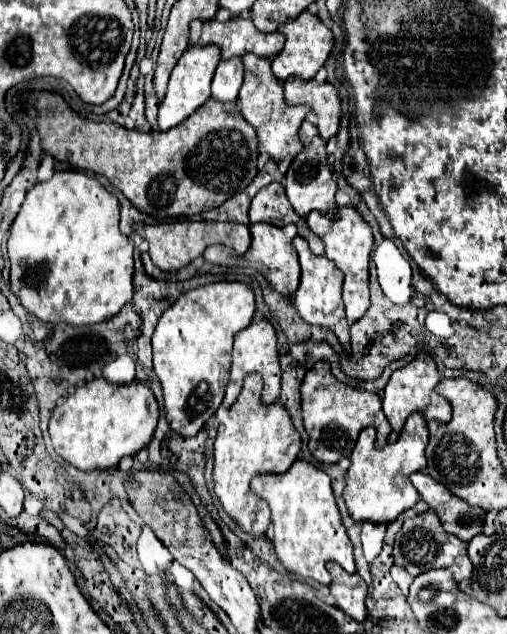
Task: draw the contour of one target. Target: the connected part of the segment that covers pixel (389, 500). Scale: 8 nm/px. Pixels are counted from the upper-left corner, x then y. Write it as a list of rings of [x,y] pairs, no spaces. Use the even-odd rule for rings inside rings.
[[[412,413],[398,437],[396,443],[388,443],[382,449],[376,449],[376,429],[362,429],[356,447],[352,451],[352,465],[348,469],[348,483],[344,489],[344,499],[348,511],[354,519],[370,519],[374,523],[390,523],[402,511],[416,505],[420,499],[418,491],[410,483],[410,473],[416,473],[426,467],[424,449],[428,445],[428,425],[422,413]]]

